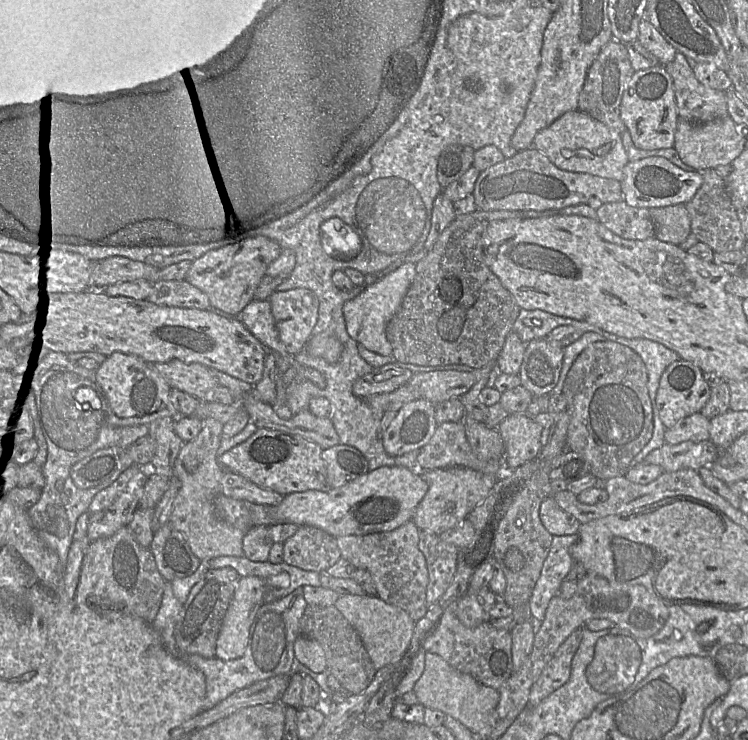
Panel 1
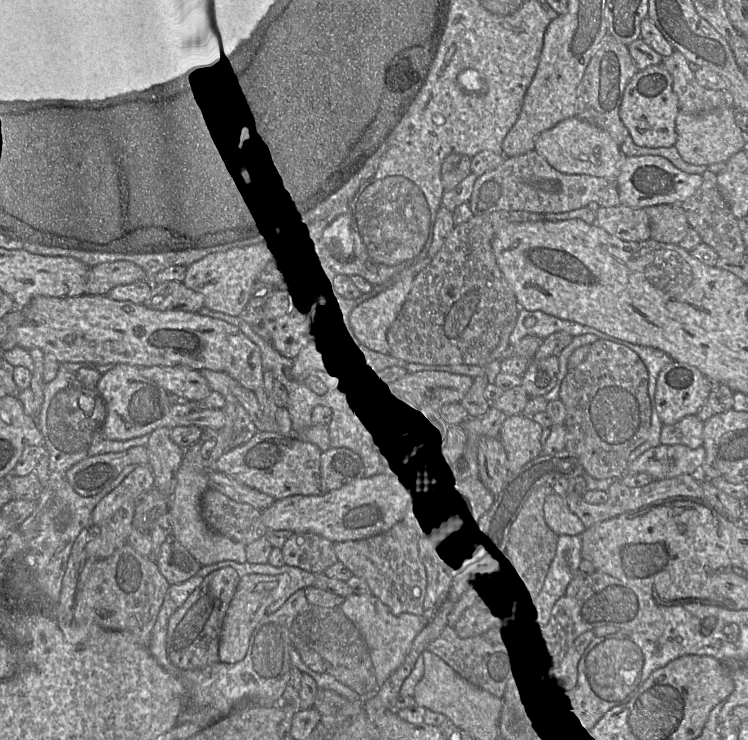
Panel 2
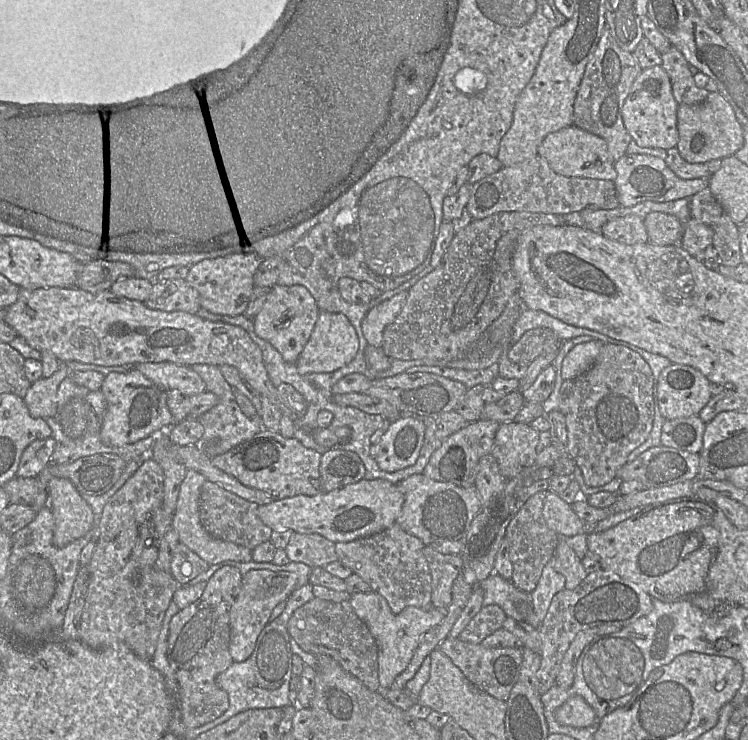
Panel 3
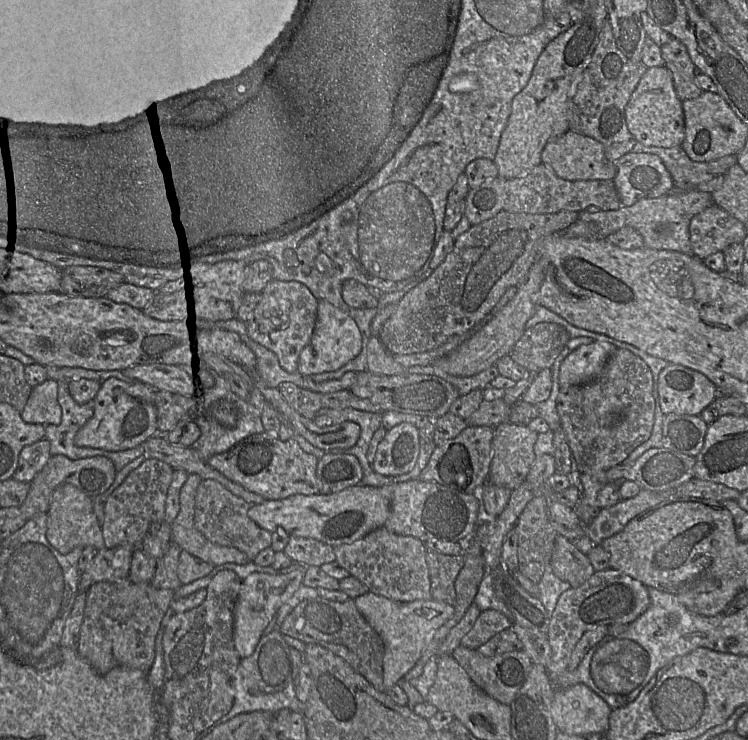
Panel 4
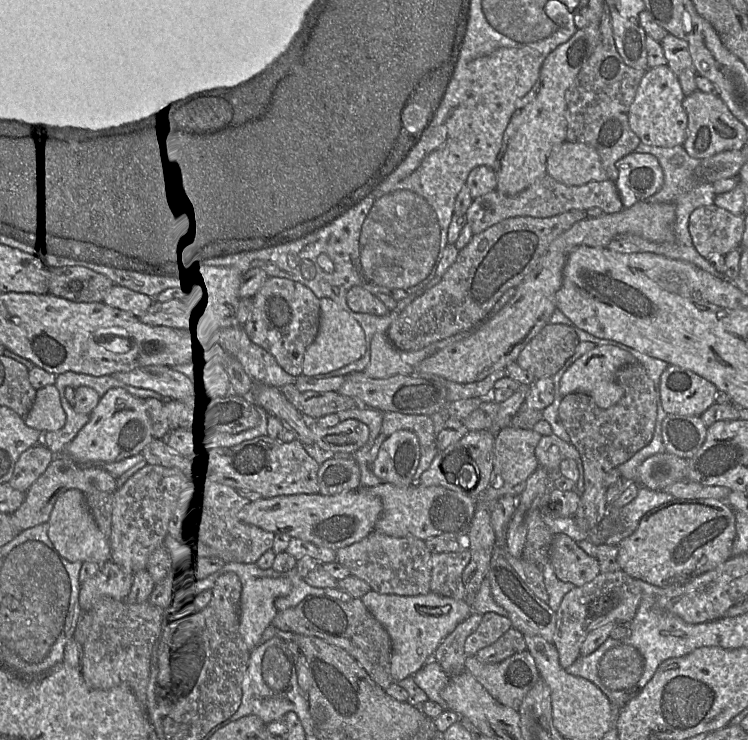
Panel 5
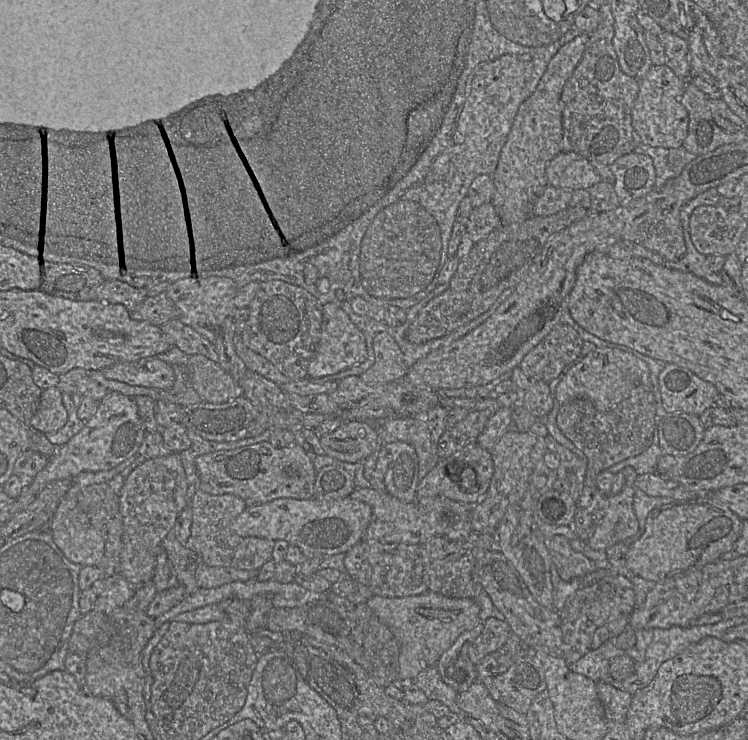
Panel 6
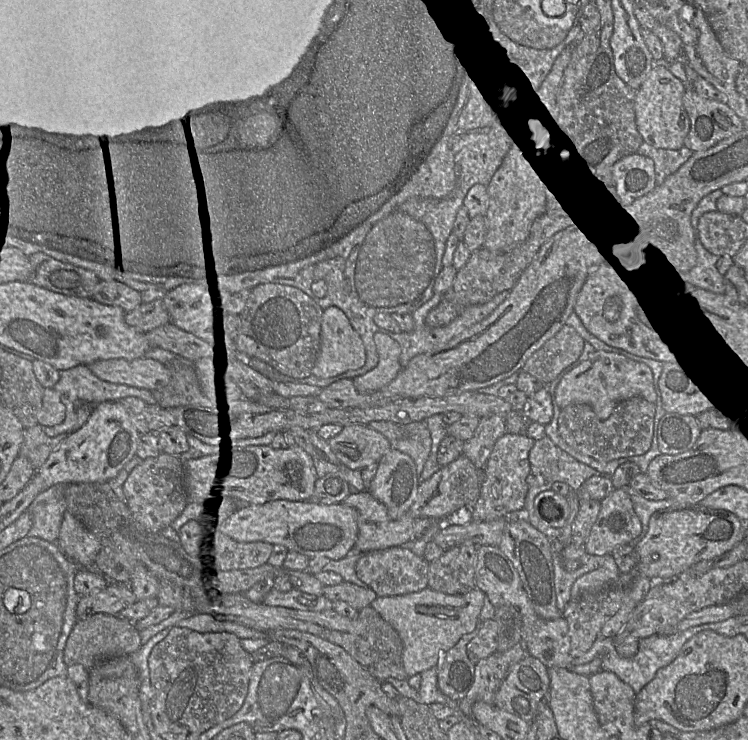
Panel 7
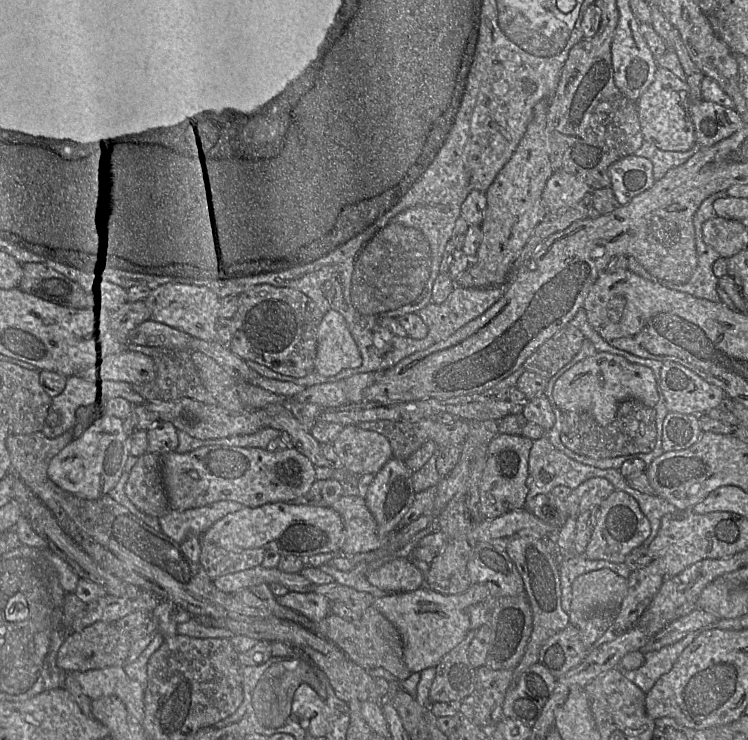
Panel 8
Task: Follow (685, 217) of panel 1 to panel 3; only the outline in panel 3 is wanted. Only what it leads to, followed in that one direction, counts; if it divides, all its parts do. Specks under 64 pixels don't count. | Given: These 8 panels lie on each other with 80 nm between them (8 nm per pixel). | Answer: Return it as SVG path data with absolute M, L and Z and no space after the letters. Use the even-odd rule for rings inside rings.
M651 212L645 217L644 224L649 238L648 243L658 246L680 244L684 234L684 225L674 215Z

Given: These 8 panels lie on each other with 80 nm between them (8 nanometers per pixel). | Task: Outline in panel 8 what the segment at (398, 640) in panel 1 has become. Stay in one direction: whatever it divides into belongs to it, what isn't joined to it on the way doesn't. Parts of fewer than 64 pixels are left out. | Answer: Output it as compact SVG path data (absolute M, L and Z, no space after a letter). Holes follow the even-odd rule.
M471 584L461 594L444 595L427 586L405 593L391 593L377 598L373 605L399 631L403 642L404 662L411 673L436 667L471 631L468 609L490 597L483 584Z

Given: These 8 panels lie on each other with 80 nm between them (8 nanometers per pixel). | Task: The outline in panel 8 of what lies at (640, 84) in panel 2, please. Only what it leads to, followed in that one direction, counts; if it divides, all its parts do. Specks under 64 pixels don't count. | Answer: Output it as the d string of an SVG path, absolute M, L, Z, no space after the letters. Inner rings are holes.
M658 67L655 79L636 102L644 141L663 151L684 152L697 148L690 106L693 100L686 81L670 70Z

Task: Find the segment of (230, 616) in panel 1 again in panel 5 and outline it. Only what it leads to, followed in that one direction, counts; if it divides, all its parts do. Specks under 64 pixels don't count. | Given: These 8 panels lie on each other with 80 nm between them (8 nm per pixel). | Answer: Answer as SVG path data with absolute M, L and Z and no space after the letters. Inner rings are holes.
M263 577L247 581L242 586L240 599L239 633L249 651L257 647L262 634L270 626L277 615L275 601L287 596L292 589L289 579Z

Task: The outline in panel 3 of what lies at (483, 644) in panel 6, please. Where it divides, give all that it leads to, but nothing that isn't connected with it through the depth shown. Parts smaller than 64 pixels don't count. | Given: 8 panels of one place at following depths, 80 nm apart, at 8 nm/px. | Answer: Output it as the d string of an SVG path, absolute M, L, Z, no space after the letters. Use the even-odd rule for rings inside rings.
M497 605L482 606L460 633L458 639L463 642L480 644L484 638L502 628L506 618L504 611Z

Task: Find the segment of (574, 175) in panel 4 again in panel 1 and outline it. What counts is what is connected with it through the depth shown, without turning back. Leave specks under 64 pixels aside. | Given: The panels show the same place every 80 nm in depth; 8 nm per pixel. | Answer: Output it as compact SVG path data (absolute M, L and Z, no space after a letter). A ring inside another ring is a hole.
M579 109L564 113L551 125L537 132L532 147L562 170L589 173L619 182L623 180L624 167L629 162L621 134Z

